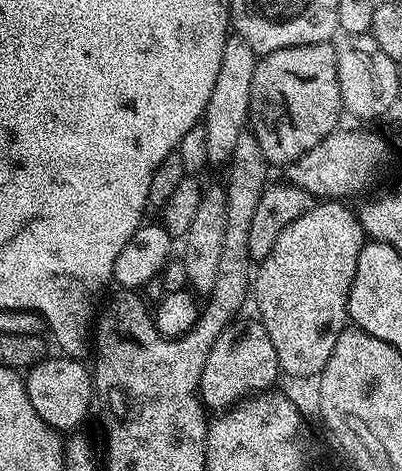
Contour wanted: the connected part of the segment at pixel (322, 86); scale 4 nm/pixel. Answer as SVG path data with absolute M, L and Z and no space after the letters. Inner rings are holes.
M322 41L312 45L294 45L272 53L264 53L256 60L249 125L261 143L265 159L272 166L285 167L289 162L296 161L301 155L320 145L338 130L335 128L339 125L339 116L344 116L344 113L334 44Z

